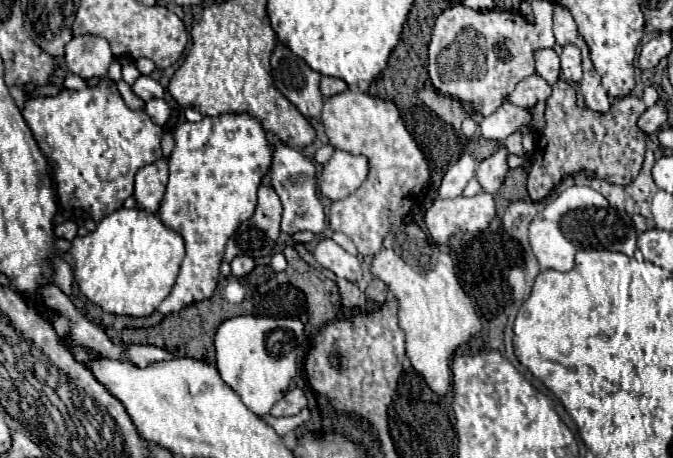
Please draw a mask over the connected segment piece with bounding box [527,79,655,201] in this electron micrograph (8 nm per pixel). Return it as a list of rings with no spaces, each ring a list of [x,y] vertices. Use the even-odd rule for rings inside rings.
[[[558,79],[546,101],[545,129],[537,140],[535,163],[527,181],[527,191],[533,201],[543,201],[561,181],[563,173],[573,175],[577,171],[589,171],[613,185],[629,185],[641,171],[645,157],[645,133],[637,127],[637,119],[651,101],[655,101],[653,95],[649,99],[627,95],[617,99],[609,113],[589,113],[587,107],[577,107],[576,91],[573,89],[566,81]],[[609,149],[615,149],[615,153],[609,153]]]

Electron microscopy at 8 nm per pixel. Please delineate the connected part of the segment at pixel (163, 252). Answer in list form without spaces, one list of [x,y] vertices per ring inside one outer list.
[[[121,207],[111,215],[107,215],[93,233],[85,237],[75,237],[71,243],[71,257],[73,257],[73,277],[79,283],[79,291],[91,303],[99,305],[105,313],[147,317],[171,293],[181,261],[185,257],[185,247],[183,239],[175,231],[165,227],[157,215],[137,207],[135,209]]]

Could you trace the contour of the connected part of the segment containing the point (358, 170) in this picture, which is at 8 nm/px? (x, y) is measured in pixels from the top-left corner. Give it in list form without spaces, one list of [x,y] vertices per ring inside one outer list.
[[[337,149],[331,161],[323,165],[319,175],[319,189],[327,199],[339,201],[359,189],[367,179],[367,173],[369,161],[365,155],[353,155]]]

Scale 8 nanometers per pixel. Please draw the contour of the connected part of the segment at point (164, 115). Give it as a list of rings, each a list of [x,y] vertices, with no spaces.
[[[151,99],[151,101],[147,101],[145,111],[153,119],[153,123],[157,123],[159,127],[163,127],[169,121],[169,113],[171,113],[169,105],[163,99]]]

